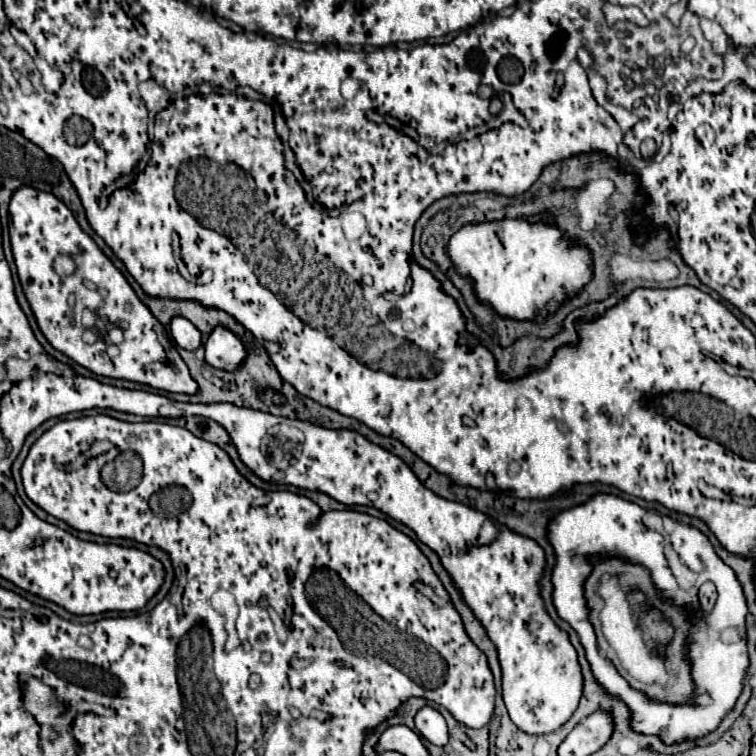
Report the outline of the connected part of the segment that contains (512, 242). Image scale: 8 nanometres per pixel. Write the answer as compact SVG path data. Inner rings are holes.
M504 218L500 224L468 224L450 238L448 252L458 274L474 280L478 300L490 304L506 318L528 320L550 312L564 294L574 294L592 276L590 252L586 248L570 246L556 226L544 222L528 224L524 218Z

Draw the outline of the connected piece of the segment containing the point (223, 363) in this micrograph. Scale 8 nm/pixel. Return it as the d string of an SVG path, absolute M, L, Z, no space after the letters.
M216 326L210 332L204 348L205 362L224 372L238 370L238 366L248 358L248 350L240 336L236 336L226 326Z

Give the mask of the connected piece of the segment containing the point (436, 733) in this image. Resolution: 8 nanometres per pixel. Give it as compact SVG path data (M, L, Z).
M424 706L424 708L416 714L414 722L416 722L418 732L420 732L428 742L432 742L432 744L436 744L436 746L444 746L444 744L448 742L446 720L444 720L444 716L442 716L438 710L434 710L434 708L430 708L430 706Z

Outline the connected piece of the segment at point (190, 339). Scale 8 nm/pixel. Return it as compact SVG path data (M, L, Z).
M178 318L178 346L198 348L202 344L202 332L186 318Z

